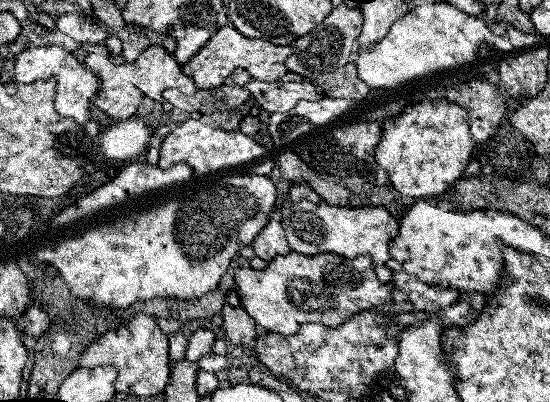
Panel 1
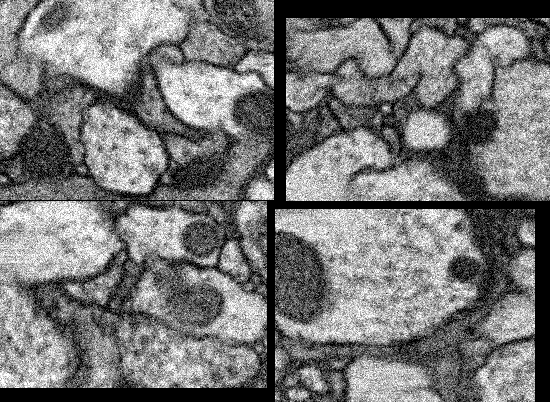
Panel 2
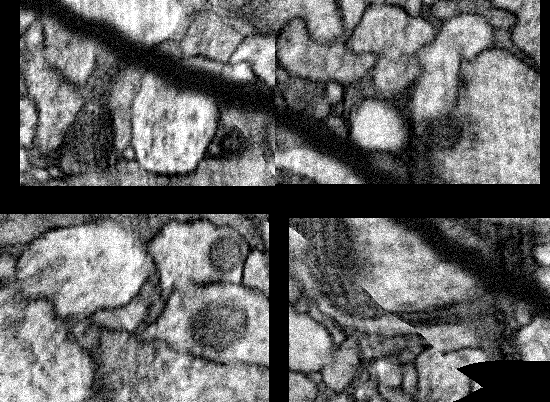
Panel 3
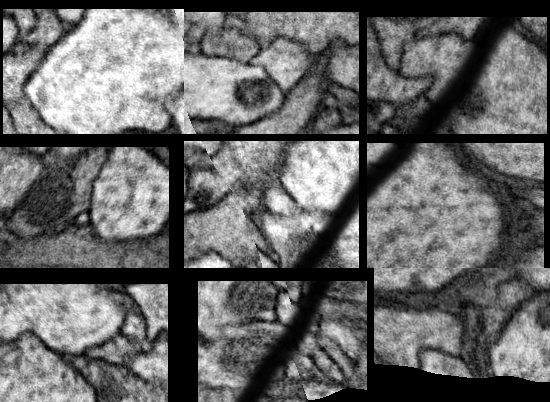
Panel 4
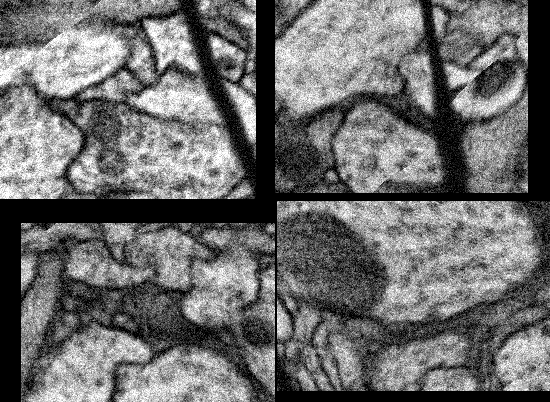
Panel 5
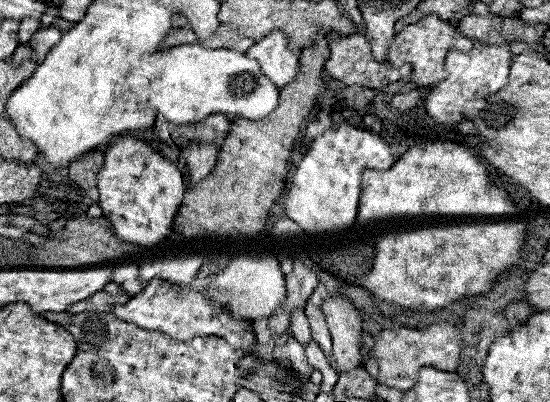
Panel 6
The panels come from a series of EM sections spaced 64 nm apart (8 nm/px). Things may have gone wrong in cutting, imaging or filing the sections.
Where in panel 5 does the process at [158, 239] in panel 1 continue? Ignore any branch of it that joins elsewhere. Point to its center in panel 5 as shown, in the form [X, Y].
[437, 235]

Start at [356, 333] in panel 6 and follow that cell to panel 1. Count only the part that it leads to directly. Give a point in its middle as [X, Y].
[200, 344]

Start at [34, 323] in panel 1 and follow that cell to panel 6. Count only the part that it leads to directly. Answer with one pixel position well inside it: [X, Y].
[518, 315]

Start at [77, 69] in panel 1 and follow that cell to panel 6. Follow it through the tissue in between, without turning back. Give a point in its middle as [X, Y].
[474, 78]

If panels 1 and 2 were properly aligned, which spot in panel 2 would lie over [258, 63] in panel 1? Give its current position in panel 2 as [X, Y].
[331, 54]

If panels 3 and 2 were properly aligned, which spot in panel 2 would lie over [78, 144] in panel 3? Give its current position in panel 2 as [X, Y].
[31, 156]

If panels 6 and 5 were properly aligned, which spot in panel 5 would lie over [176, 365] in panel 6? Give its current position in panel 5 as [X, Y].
[192, 152]

